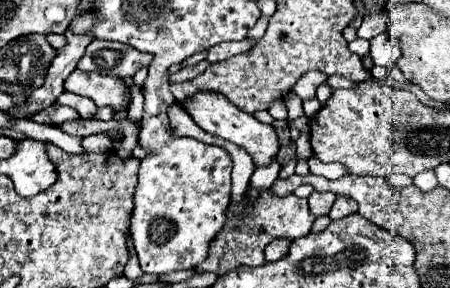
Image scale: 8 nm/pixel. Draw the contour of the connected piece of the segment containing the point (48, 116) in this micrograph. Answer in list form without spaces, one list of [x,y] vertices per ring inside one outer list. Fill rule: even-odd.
[[[54,104],[35,115],[31,120],[40,124],[59,125],[65,121],[74,120],[79,118],[79,114],[76,110],[59,104]]]

